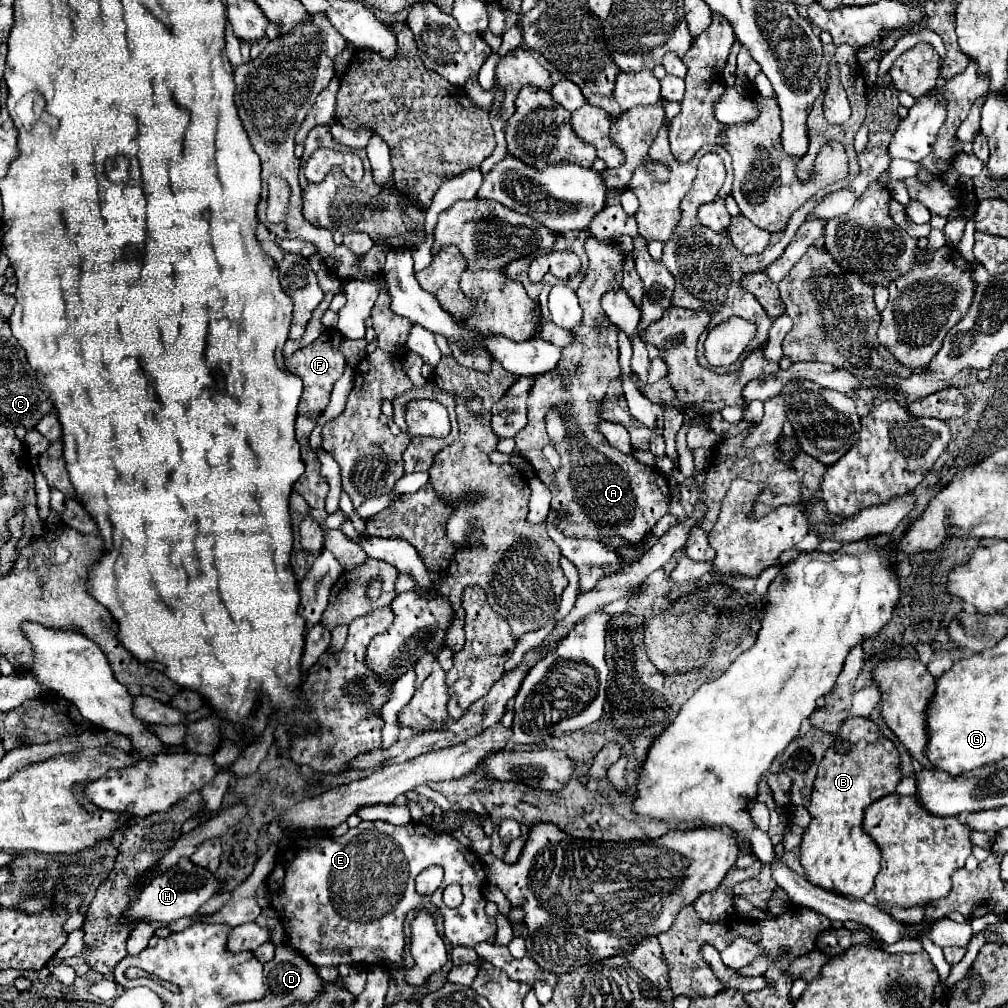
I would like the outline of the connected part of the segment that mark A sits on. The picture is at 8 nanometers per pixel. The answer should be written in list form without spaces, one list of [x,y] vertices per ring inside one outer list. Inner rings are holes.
[[[587,237],[585,239],[585,251],[589,257],[589,267],[585,273],[583,283],[577,289],[577,297],[583,309],[583,321],[571,329],[575,333],[575,345],[563,349],[563,361],[559,361],[557,369],[553,369],[551,373],[543,373],[539,377],[535,377],[535,385],[529,393],[529,401],[527,401],[527,425],[515,435],[515,443],[517,449],[523,457],[527,457],[531,461],[531,465],[537,471],[537,477],[549,487],[549,491],[553,493],[553,501],[551,505],[557,511],[565,511],[567,519],[559,521],[559,529],[567,535],[567,537],[587,537],[587,539],[597,539],[597,537],[609,537],[609,535],[619,535],[627,541],[641,541],[649,529],[667,513],[667,505],[671,501],[671,493],[669,493],[669,485],[667,479],[655,469],[655,467],[647,467],[641,465],[635,457],[621,453],[619,449],[611,447],[605,437],[601,437],[601,433],[595,429],[595,425],[599,425],[599,401],[605,397],[607,393],[607,383],[611,379],[619,377],[619,363],[617,363],[617,327],[607,319],[607,315],[603,313],[601,305],[599,305],[599,297],[603,297],[603,293],[619,289],[621,287],[621,265],[625,261],[625,253],[621,251],[619,245],[611,243],[611,245],[603,245],[601,241],[597,241],[595,237]],[[551,405],[559,405],[559,411],[565,415],[565,425],[569,429],[567,437],[563,443],[555,445],[557,453],[561,455],[561,467],[557,471],[551,469],[549,461],[543,455],[543,447],[549,443],[547,431],[545,431],[545,413]]]

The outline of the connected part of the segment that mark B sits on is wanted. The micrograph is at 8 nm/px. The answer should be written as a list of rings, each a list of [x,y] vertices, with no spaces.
[[[847,717],[839,729],[839,739],[849,741],[851,749],[847,755],[839,755],[829,747],[819,763],[811,801],[807,805],[811,823],[799,845],[799,861],[809,883],[849,899],[863,899],[873,889],[881,861],[875,841],[861,829],[863,811],[873,801],[895,791],[901,779],[899,753],[879,727],[865,717]]]

